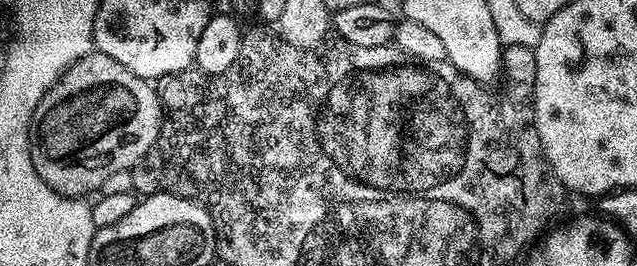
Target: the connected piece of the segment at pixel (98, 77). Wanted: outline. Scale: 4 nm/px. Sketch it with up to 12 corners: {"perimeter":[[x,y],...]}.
{"perimeter":[[97,52],[30,117],[34,171],[82,198],[153,148],[162,101]]}

